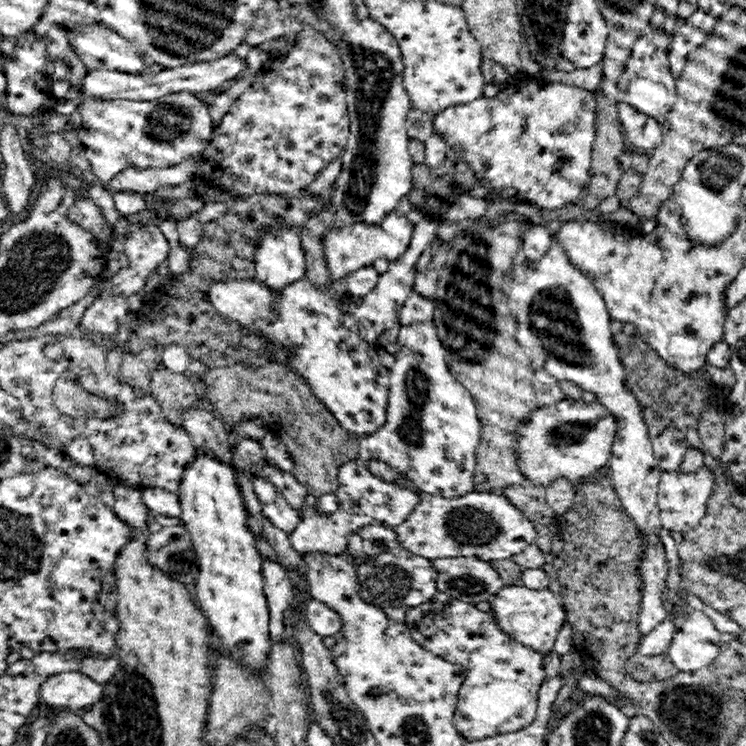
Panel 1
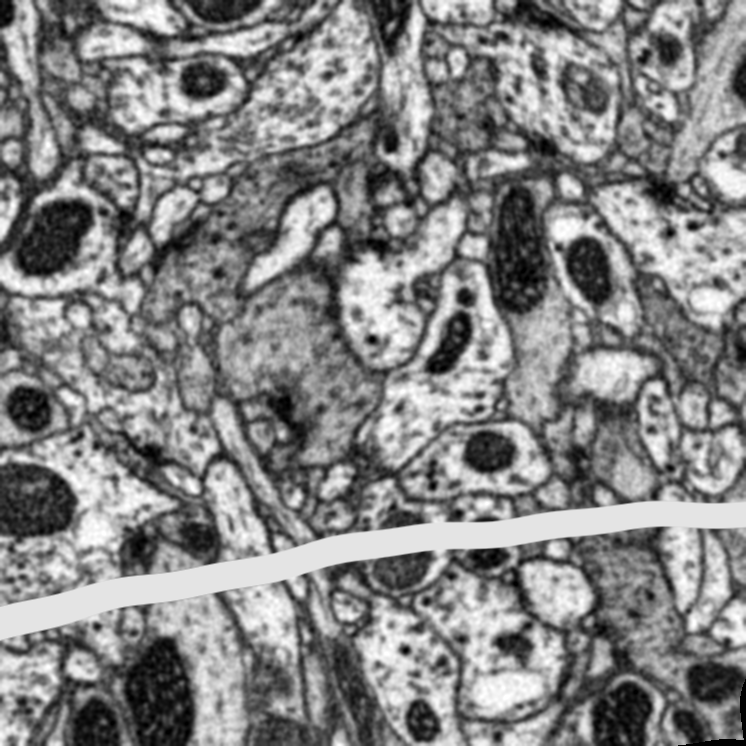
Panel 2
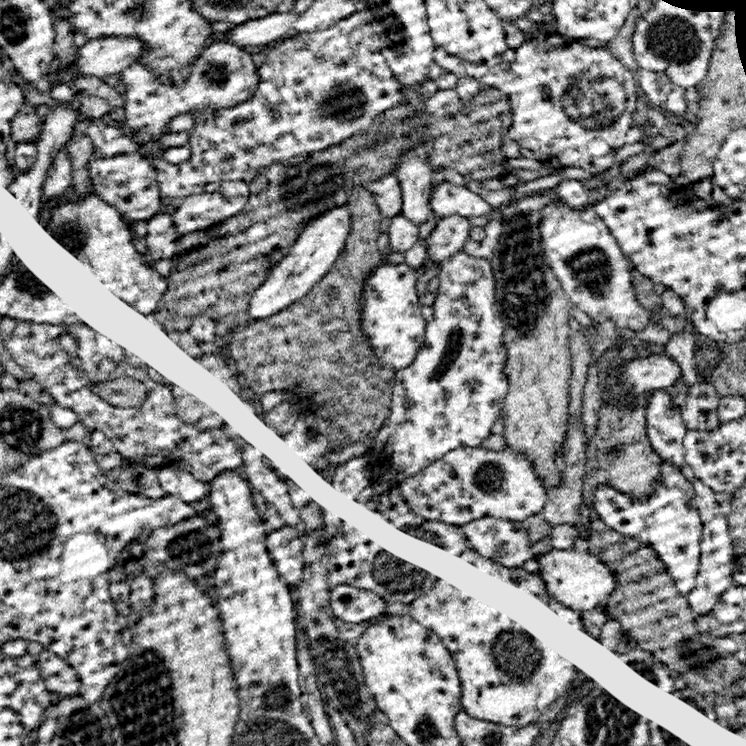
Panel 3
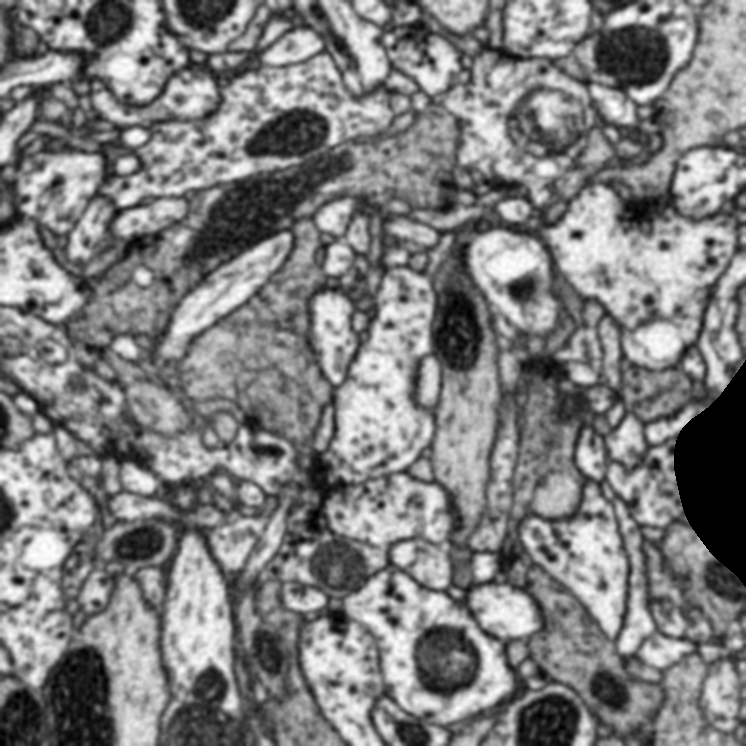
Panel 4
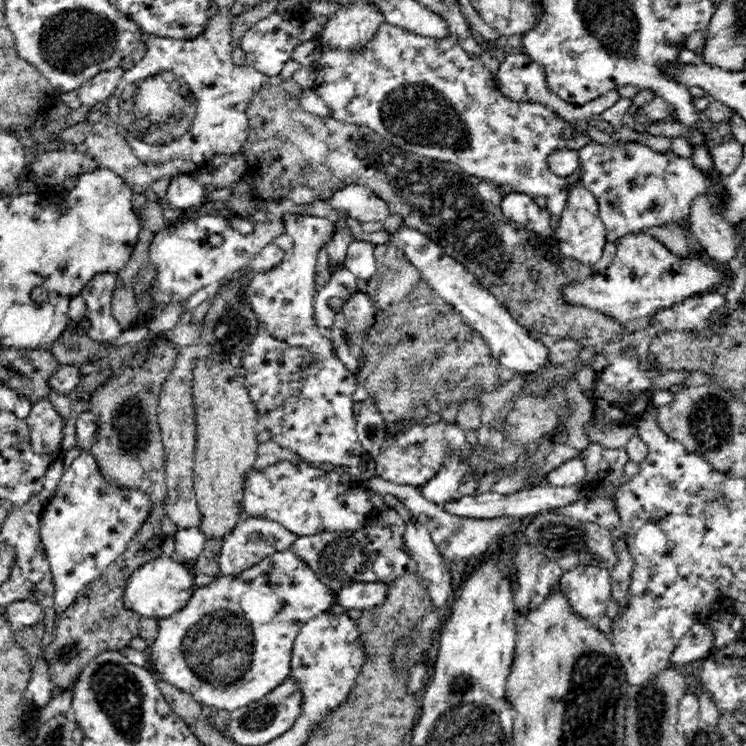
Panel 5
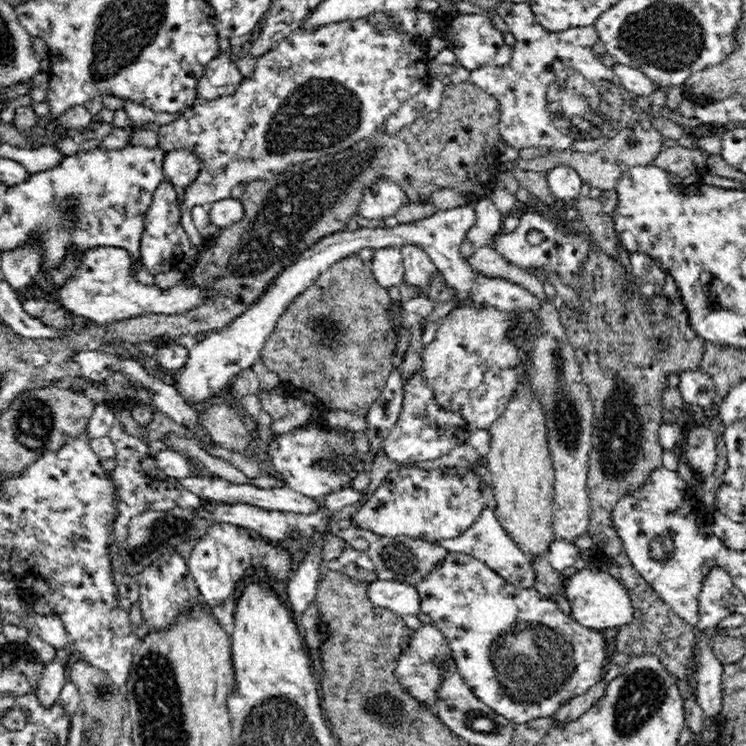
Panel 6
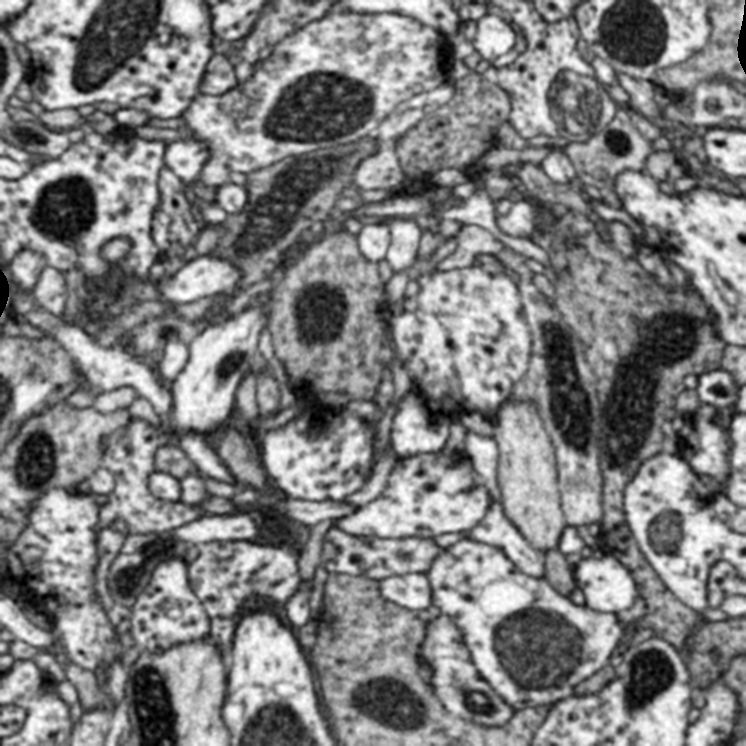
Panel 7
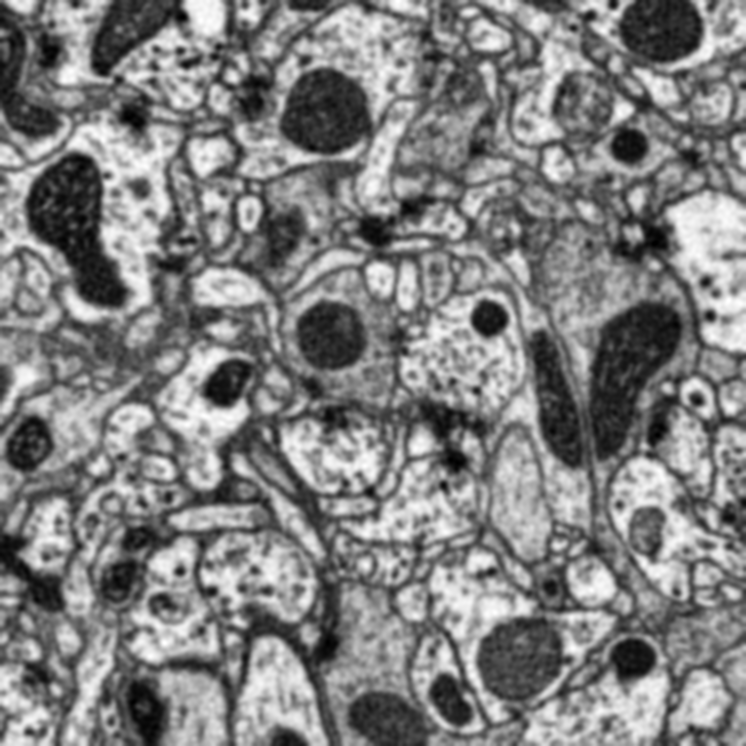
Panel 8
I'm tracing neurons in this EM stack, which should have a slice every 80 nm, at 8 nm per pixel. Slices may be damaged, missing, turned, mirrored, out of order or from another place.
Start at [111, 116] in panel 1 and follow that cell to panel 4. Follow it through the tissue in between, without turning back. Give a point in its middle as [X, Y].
[193, 95]

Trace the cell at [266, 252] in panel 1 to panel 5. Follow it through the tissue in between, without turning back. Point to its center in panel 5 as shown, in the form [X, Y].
[508, 343]

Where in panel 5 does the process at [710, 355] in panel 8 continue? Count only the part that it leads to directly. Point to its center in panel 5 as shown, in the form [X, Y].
[27, 372]

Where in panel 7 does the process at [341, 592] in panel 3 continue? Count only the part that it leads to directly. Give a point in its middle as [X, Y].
[413, 591]

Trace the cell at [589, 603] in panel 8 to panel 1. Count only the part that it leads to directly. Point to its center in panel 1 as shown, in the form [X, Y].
[533, 617]

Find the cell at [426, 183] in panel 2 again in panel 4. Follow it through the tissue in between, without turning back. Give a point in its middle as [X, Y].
[407, 230]

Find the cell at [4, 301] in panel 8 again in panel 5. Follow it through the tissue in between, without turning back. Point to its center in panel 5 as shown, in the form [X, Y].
[707, 231]

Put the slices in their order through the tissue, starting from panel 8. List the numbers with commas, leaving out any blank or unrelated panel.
8, 7, 6, 5, 4, 3, 2, 1

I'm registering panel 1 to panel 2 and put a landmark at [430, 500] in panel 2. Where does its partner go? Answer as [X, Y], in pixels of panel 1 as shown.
[415, 557]

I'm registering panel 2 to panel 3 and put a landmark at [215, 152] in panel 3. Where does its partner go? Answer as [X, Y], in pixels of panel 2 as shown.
[202, 150]

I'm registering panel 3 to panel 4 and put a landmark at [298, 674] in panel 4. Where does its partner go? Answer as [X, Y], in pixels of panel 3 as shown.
[368, 685]

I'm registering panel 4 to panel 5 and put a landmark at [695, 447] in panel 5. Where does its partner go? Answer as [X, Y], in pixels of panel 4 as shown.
[7, 450]

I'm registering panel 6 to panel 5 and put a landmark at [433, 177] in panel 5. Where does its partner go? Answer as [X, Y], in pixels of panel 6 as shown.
[308, 178]

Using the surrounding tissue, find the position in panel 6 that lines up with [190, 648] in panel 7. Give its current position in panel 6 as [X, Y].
[193, 641]

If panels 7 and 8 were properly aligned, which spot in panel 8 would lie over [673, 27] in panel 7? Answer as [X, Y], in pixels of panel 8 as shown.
[711, 24]

